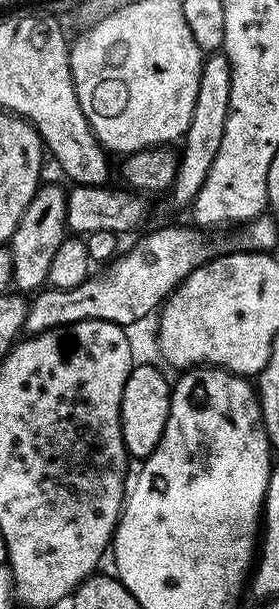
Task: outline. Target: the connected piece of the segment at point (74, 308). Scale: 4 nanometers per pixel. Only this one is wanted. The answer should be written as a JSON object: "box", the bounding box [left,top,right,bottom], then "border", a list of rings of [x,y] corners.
{"box":[24,226,219,335],"border":[[[196,226],[189,227],[161,227],[150,235],[145,235],[129,252],[118,254],[104,269],[98,273],[90,274],[83,285],[75,285],[75,289],[59,289],[46,286],[38,290],[28,300],[29,312],[25,318],[24,330],[29,335],[37,335],[41,331],[53,331],[57,327],[66,327],[79,321],[98,319],[99,321],[111,321],[115,325],[129,329],[132,323],[145,319],[149,314],[156,312],[164,304],[165,300],[173,294],[179,284],[185,280],[196,267],[202,267],[218,254],[219,248],[208,239],[204,230]]]}

